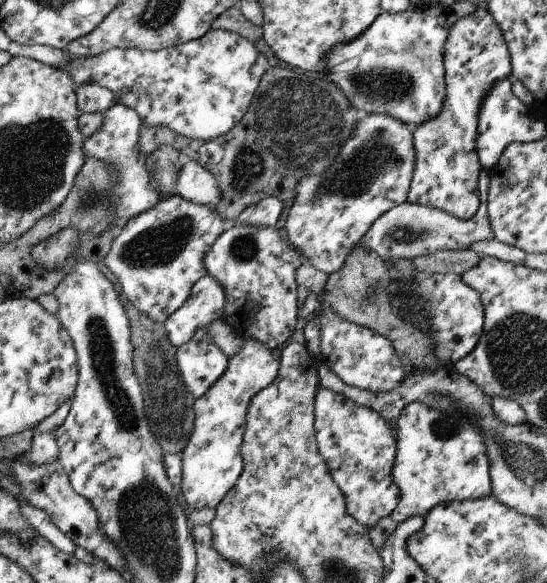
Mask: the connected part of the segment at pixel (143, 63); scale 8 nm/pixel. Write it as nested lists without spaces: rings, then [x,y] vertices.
[[[211,27],[201,38],[178,47],[160,51],[139,50],[138,48],[116,48],[104,51],[96,57],[70,54],[67,70],[74,77],[76,87],[86,83],[98,83],[109,88],[116,96],[116,103],[134,107],[148,127],[170,127],[178,135],[194,140],[213,140],[232,130],[253,103],[261,79],[267,73],[268,59],[240,34],[215,30]]]

